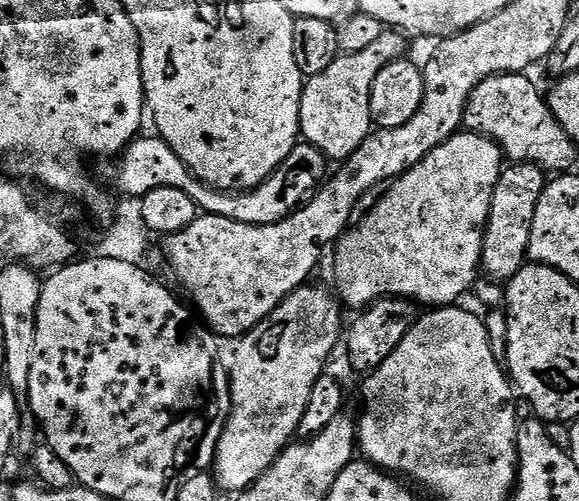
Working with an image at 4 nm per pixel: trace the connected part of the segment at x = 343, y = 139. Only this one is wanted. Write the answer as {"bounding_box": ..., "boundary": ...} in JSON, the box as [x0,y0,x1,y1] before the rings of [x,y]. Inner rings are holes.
{"bounding_box":[300,33,406,161],"boundary":[[[386,33],[362,53],[341,54],[331,63],[330,69],[305,82],[300,102],[300,132],[309,146],[319,149],[329,160],[343,161],[364,144],[374,127],[370,111],[374,81],[388,64],[405,56],[406,42],[403,34]]]}

